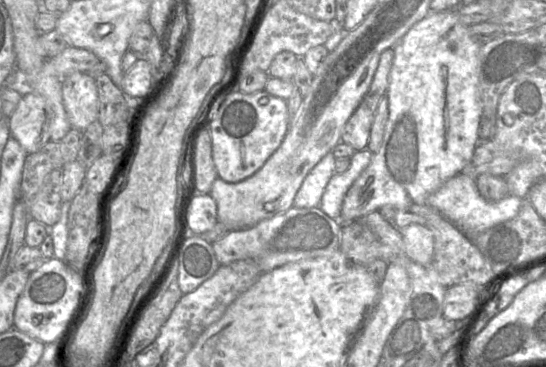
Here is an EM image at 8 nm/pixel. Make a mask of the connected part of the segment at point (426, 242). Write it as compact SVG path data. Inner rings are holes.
M413 223L400 229L407 256L421 265L430 265L434 254L434 236L423 224Z

